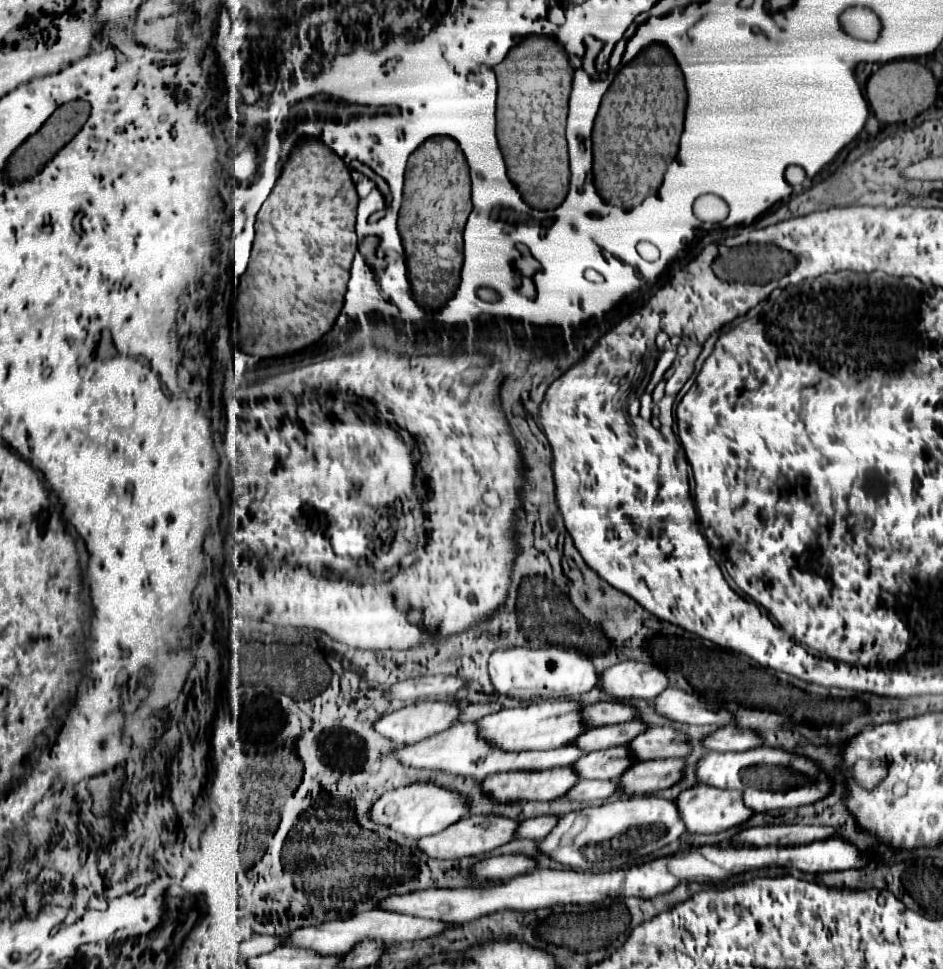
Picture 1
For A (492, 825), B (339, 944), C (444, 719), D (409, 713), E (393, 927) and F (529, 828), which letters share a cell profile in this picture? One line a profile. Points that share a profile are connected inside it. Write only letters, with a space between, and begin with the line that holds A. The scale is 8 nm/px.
A
B E
C D
F

